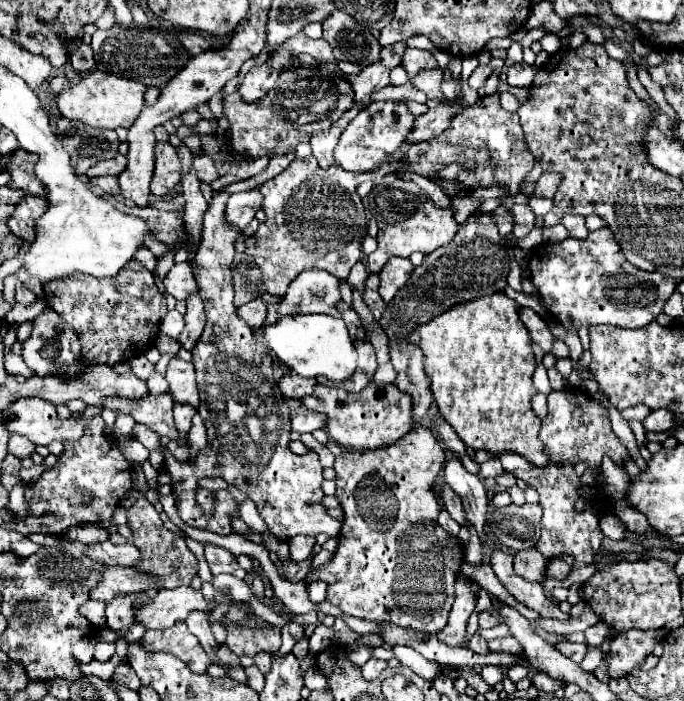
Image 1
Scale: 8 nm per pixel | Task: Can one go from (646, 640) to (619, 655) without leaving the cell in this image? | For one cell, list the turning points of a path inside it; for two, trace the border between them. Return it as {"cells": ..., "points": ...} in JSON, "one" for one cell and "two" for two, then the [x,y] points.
{"cells":"one","points":[[626,658]]}

